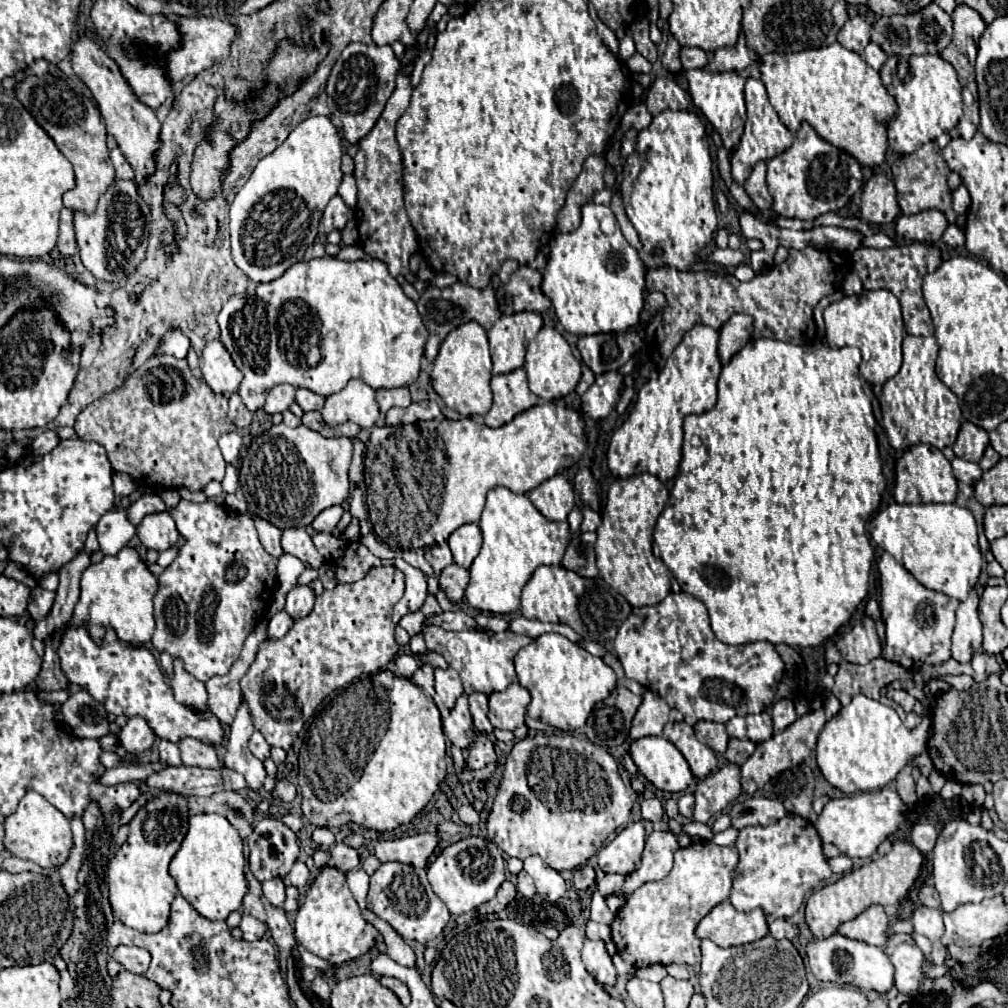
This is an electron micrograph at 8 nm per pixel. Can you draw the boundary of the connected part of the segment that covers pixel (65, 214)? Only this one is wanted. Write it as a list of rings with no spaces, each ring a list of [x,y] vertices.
[[[70,209],[60,211],[60,235],[58,235],[58,249],[62,255],[78,255],[76,235],[74,235],[74,215]]]

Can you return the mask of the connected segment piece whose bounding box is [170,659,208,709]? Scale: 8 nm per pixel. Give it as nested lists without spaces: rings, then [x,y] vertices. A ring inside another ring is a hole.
[[[174,661],[174,679],[170,681],[174,691],[174,699],[182,701],[182,705],[190,705],[190,709],[206,709],[206,687],[202,681],[194,679],[184,671],[182,663]]]

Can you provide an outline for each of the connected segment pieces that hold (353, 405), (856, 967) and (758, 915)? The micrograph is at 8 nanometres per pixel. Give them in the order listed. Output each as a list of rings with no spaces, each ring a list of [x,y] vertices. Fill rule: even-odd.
[[[350,379],[342,391],[326,397],[322,419],[328,425],[342,425],[346,421],[354,421],[362,429],[370,429],[380,419],[374,389],[368,387],[364,381]]]
[[[834,933],[826,939],[810,941],[806,945],[806,955],[808,955],[810,971],[820,981],[836,981],[838,985],[850,983],[850,985],[856,985],[866,991],[874,989],[878,993],[886,993],[894,985],[894,967],[892,967],[890,959],[886,957],[886,953],[880,947],[868,945],[864,941]]]
[[[730,901],[716,905],[698,925],[696,935],[710,939],[718,947],[736,947],[758,941],[768,935],[768,925],[762,909],[738,913]]]

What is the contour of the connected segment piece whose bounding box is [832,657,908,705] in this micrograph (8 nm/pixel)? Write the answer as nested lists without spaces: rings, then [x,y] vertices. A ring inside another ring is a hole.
[[[876,657],[866,665],[840,663],[834,679],[836,685],[832,687],[832,695],[836,695],[838,701],[844,705],[856,693],[864,693],[870,699],[880,699],[880,691],[886,685],[896,679],[908,679],[908,669],[884,657]]]

